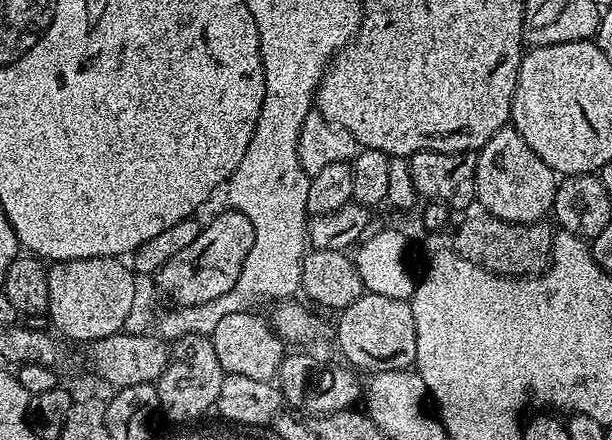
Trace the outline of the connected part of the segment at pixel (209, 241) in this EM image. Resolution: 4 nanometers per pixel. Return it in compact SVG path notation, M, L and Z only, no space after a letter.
M228 208L209 226L205 225L194 244L182 248L178 256L166 260L166 264L155 275L154 281L168 298L173 298L176 306L201 306L218 296L226 296L242 276L242 264L246 255L254 248L254 224L242 216L242 212Z

